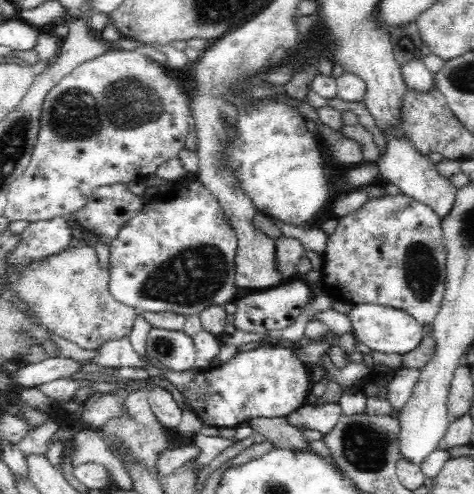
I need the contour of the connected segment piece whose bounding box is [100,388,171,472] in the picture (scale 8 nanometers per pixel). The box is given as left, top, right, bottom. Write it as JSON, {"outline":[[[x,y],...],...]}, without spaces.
{"outline":[[[141,388],[128,394],[128,398],[125,398],[124,406],[127,408],[127,413],[125,417],[111,418],[106,421],[106,424],[102,425],[102,438],[106,442],[110,440],[115,440],[125,446],[133,458],[137,458],[138,461],[143,462],[149,470],[156,472],[156,454],[160,454],[162,450],[168,448],[168,434],[171,432],[170,429],[161,425],[158,422],[156,416],[154,416],[153,410],[149,405],[148,391]]]}

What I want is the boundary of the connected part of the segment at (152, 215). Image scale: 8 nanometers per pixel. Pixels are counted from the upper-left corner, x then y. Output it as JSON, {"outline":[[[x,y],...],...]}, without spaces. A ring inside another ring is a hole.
{"outline":[[[182,150],[181,161],[186,176],[178,184],[178,191],[149,195],[144,210],[126,222],[117,237],[109,244],[109,291],[118,302],[145,313],[174,311],[185,317],[198,315],[209,306],[234,302],[235,258],[237,236],[219,201],[198,179],[197,154]]]}

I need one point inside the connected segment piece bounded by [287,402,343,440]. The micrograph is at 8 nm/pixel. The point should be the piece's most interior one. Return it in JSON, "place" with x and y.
{"place":[323,418]}

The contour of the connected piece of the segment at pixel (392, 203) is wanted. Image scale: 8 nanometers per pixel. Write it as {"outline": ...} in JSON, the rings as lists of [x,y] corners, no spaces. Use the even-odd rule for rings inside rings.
{"outline":[[[404,194],[372,197],[366,204],[338,219],[338,226],[326,240],[321,275],[324,288],[333,296],[353,305],[370,304],[406,311],[422,326],[432,325],[445,293],[446,247],[441,219],[426,203]]]}

